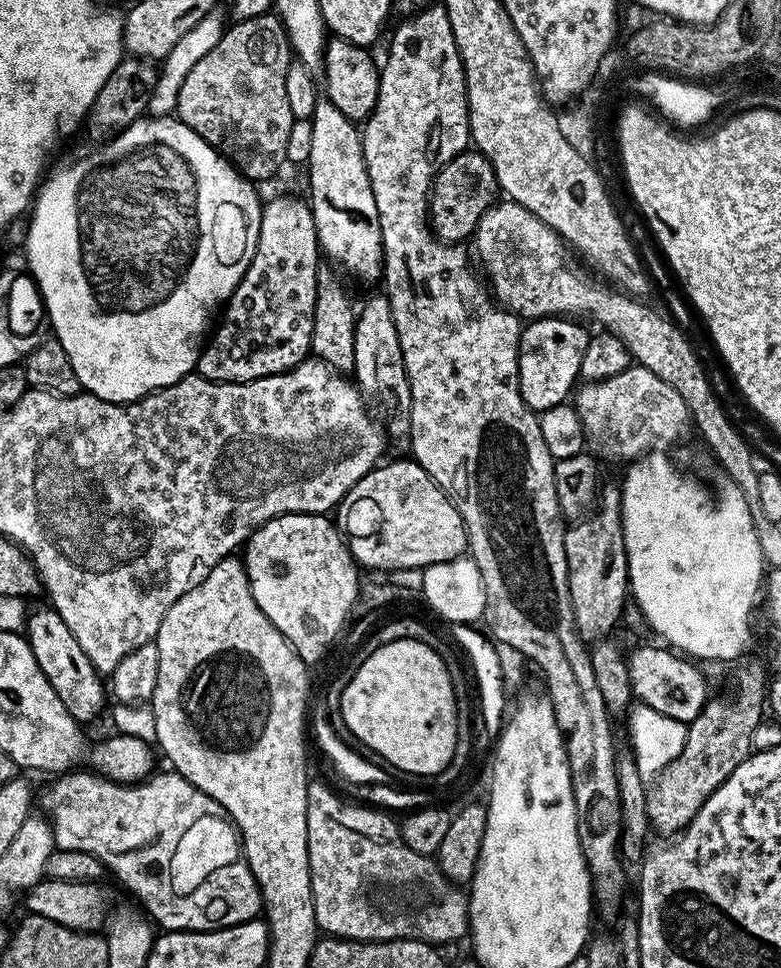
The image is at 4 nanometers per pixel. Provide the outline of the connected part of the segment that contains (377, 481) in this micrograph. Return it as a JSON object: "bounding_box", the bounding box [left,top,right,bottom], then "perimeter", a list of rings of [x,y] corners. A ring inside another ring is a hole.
{"bounding_box":[334,458,468,574],"perimeter":[[[405,458],[405,460],[392,460],[389,464],[381,463],[379,466],[368,472],[361,480],[356,483],[344,497],[340,499],[339,504],[334,509],[334,523],[340,530],[340,535],[343,536],[344,541],[348,544],[350,554],[356,560],[357,565],[361,569],[373,568],[376,572],[383,572],[388,574],[393,569],[400,568],[418,568],[425,569],[431,564],[441,564],[442,562],[450,562],[451,560],[461,559],[468,552],[468,531],[464,525],[464,519],[459,510],[457,510],[453,497],[449,496],[445,489],[436,484],[432,480],[430,474],[426,474],[426,470],[422,470],[422,466],[416,460]]]}

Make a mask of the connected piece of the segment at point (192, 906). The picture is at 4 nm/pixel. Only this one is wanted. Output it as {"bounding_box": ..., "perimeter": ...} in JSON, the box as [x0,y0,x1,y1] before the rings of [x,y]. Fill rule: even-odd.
{"bounding_box":[43,770,261,932],"perimeter":[[[92,770],[76,771],[53,779],[56,781],[44,792],[43,811],[52,825],[56,847],[78,850],[99,858],[105,869],[111,875],[113,872],[144,903],[143,911],[157,925],[160,923],[161,929],[170,932],[213,932],[245,924],[247,920],[261,915],[260,887],[256,885],[248,861],[244,859],[240,833],[214,798],[198,790],[175,770],[167,770],[161,776],[153,774],[135,784],[117,784]]]}

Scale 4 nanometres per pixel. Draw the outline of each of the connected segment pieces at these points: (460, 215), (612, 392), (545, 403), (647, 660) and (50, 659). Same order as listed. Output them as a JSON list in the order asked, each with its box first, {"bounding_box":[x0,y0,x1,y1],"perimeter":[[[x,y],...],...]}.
[{"bounding_box":[428,150,501,244],"perimeter":[[[465,150],[452,159],[432,179],[432,190],[428,194],[428,222],[437,240],[446,244],[460,244],[476,231],[478,222],[486,210],[497,203],[501,195],[496,181],[494,166],[475,150]]]},{"bounding_box":[574,366,694,462],"perimeter":[[[639,366],[622,370],[614,378],[581,383],[574,392],[574,406],[584,427],[587,447],[596,454],[612,452],[616,460],[635,462],[653,451],[659,440],[672,444],[694,428],[682,394],[674,386],[666,386],[658,374]]]},{"bounding_box":[518,316,590,412],"perimeter":[[[544,316],[523,325],[518,358],[520,393],[533,412],[545,412],[550,406],[565,403],[573,395],[580,380],[582,354],[586,354],[590,339],[590,332],[580,324],[583,323],[559,316]]]},{"bounding_box":[628,647,710,724],"perimeter":[[[659,647],[640,648],[636,653],[628,656],[633,697],[639,703],[658,710],[658,714],[666,714],[676,721],[689,724],[694,718],[698,718],[698,714],[710,699],[708,684],[691,659],[677,654],[667,647]]]},{"bounding_box":[26,606,105,722],"perimeter":[[[45,606],[45,608],[36,608],[33,612],[31,609],[27,613],[26,639],[30,650],[34,650],[34,658],[38,658],[38,666],[42,666],[42,674],[46,674],[46,682],[50,682],[50,686],[54,686],[54,694],[58,694],[62,706],[66,706],[66,710],[77,722],[94,719],[104,708],[105,681],[104,684],[100,681],[103,680],[101,673],[97,672],[90,662],[90,658],[86,658],[86,650],[82,650],[82,646],[78,646],[78,638],[74,638],[74,634],[70,634],[70,626],[66,626],[66,622],[62,622],[62,618],[56,613],[55,608]]]}]

